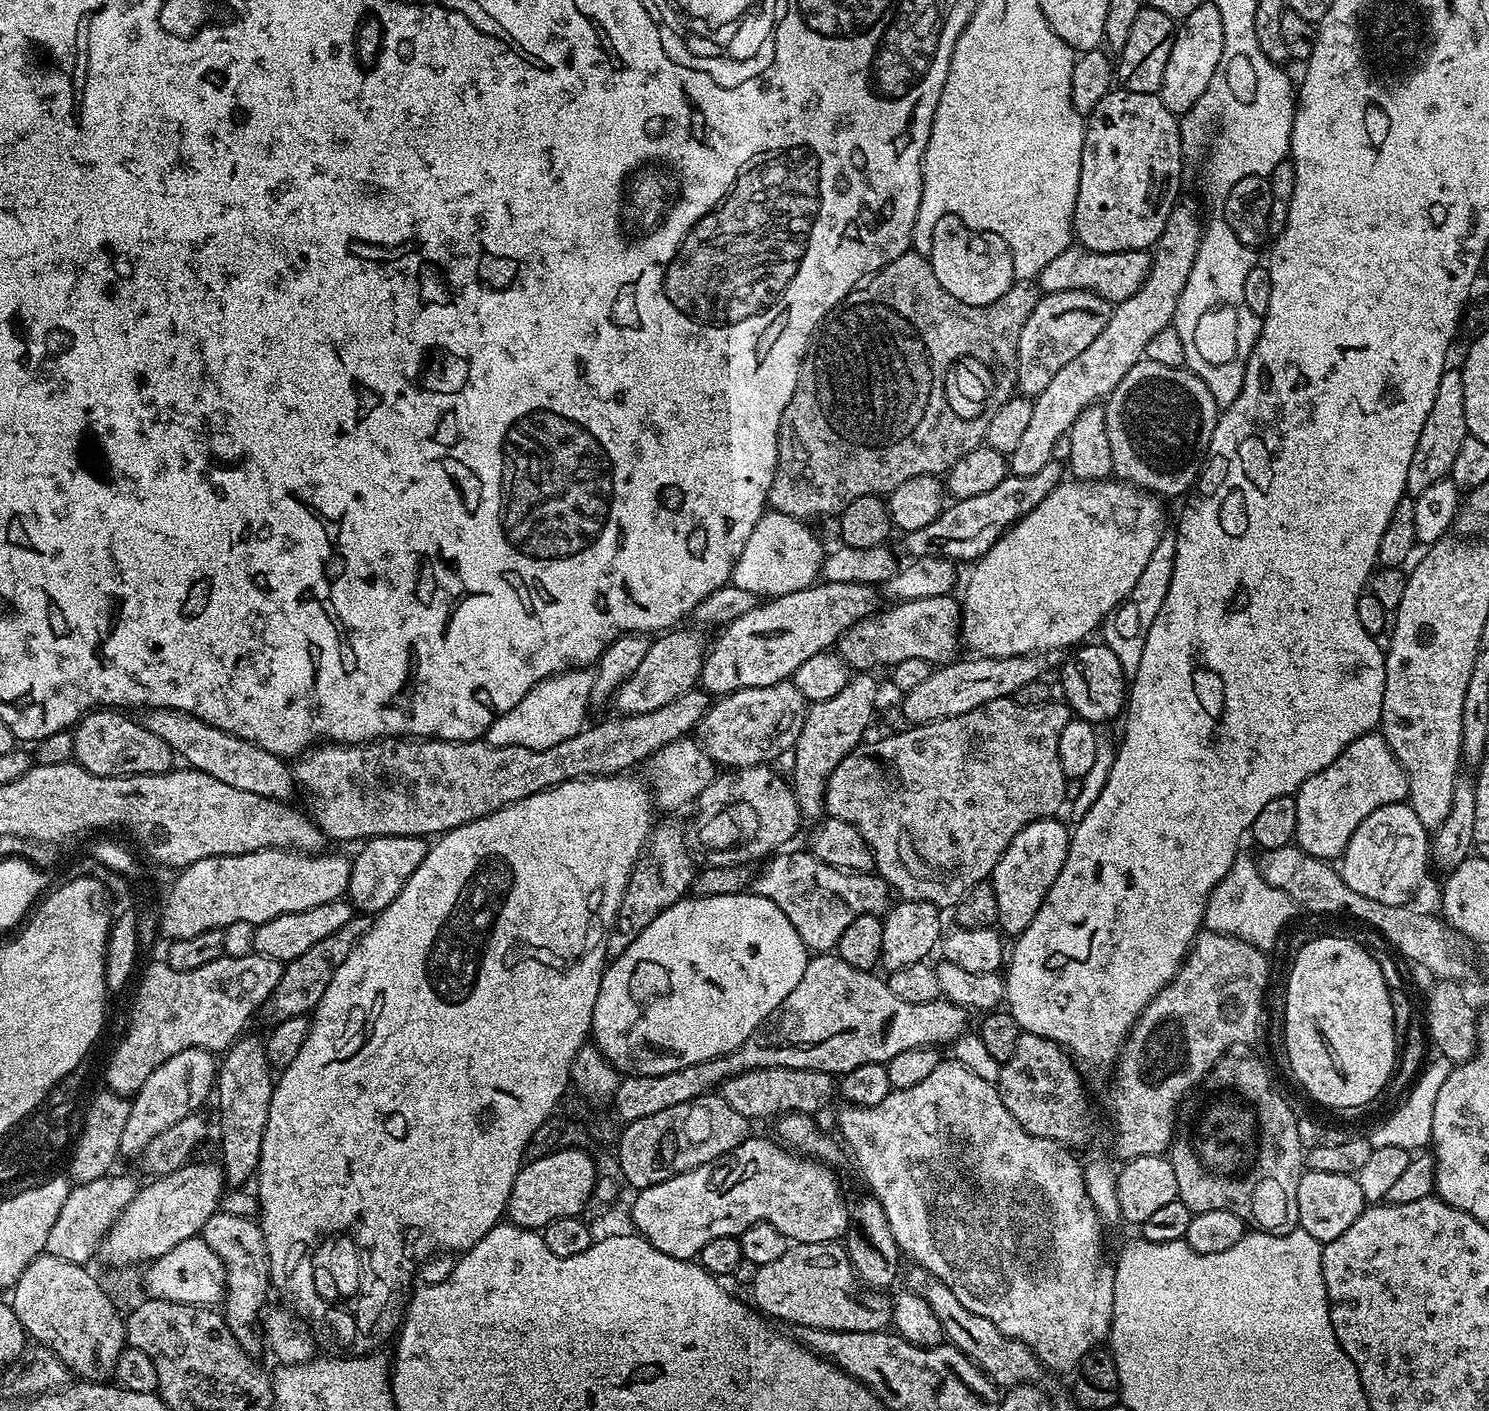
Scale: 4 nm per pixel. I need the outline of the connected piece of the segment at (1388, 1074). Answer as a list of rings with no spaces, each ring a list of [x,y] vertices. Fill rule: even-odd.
[[[1351,935],[1346,936],[1320,936],[1317,940],[1308,940],[1296,952],[1296,961],[1292,964],[1292,969],[1288,972],[1288,989],[1284,992],[1284,1034],[1282,1041],[1286,1047],[1292,1048],[1293,1070],[1300,1072],[1300,1080],[1320,1096],[1320,1100],[1325,1100],[1328,1104],[1360,1104],[1360,1100],[1368,1100],[1372,1092],[1385,1090],[1380,1087],[1384,1085],[1387,1089],[1394,1076],[1394,1069],[1397,1067],[1398,1037],[1394,1032],[1394,1013],[1391,1009],[1390,984],[1386,975],[1379,969],[1378,962],[1375,961],[1373,953],[1363,948]]]

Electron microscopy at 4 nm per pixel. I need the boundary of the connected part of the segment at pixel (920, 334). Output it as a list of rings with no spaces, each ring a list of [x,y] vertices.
[[[909,250],[903,252],[894,262],[890,262],[882,271],[869,276],[863,284],[859,285],[839,306],[832,309],[825,316],[824,321],[816,329],[816,335],[812,337],[808,345],[808,352],[804,355],[804,361],[798,374],[798,382],[794,386],[794,394],[788,400],[788,410],[782,414],[780,429],[778,430],[778,442],[776,443],[776,469],[772,485],[768,491],[768,504],[771,511],[790,514],[794,518],[805,522],[812,522],[815,516],[832,516],[844,511],[854,498],[866,498],[867,496],[883,497],[893,492],[902,482],[919,476],[940,476],[947,473],[949,468],[958,462],[970,450],[981,447],[985,443],[987,426],[989,426],[994,414],[960,414],[954,406],[948,384],[950,380],[961,373],[959,366],[965,363],[964,352],[968,352],[968,359],[974,356],[974,334],[962,334],[968,330],[968,310],[965,302],[954,298],[938,282],[937,275],[931,269],[929,257],[921,252]]]

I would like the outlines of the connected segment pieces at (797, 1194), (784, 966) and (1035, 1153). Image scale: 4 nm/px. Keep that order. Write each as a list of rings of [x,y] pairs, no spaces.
[[[752,1134],[749,1135],[747,1140],[743,1140],[735,1150],[729,1152],[726,1158],[714,1160],[710,1164],[703,1164],[689,1172],[683,1172],[666,1182],[658,1182],[649,1188],[639,1189],[637,1201],[634,1202],[632,1208],[633,1226],[635,1231],[643,1236],[645,1240],[649,1240],[658,1250],[662,1250],[662,1254],[670,1254],[670,1258],[682,1258],[683,1260],[699,1257],[702,1246],[706,1246],[706,1242],[710,1242],[714,1238],[726,1238],[727,1236],[739,1238],[746,1229],[755,1224],[774,1226],[789,1242],[797,1244],[830,1244],[839,1241],[844,1233],[848,1231],[848,1221],[850,1219],[849,1205],[847,1203],[844,1205],[844,1196],[840,1193],[840,1184],[836,1181],[836,1176],[832,1172],[835,1171],[829,1165],[815,1158],[797,1154],[795,1151],[781,1146],[775,1139],[769,1138],[767,1140],[764,1136]]]
[[[748,890],[721,896],[689,895],[679,900],[674,906],[662,910],[662,914],[658,914],[658,918],[654,918],[654,922],[650,922],[650,926],[646,926],[646,930],[642,930],[642,934],[638,934],[638,938],[634,938],[634,942],[630,942],[630,946],[626,946],[626,950],[622,950],[620,956],[615,957],[605,967],[602,982],[598,986],[598,1002],[594,1002],[591,1039],[596,1049],[613,1064],[617,1072],[624,1076],[670,1074],[674,1070],[682,1070],[698,1062],[706,1062],[731,1052],[737,1052],[742,1042],[750,1038],[750,1034],[757,1032],[769,1017],[780,1011],[782,1002],[790,998],[790,990],[798,986],[809,959],[810,953],[802,942],[798,930],[790,926],[790,918],[786,918],[786,914],[782,914],[782,910],[778,910],[778,906],[770,902],[770,898],[762,898]]]
[[[951,1058],[941,1059],[929,1075],[916,1086],[909,1089],[893,1088],[878,1102],[878,1106],[844,1106],[836,1116],[836,1124],[840,1127],[839,1139],[852,1151],[864,1180],[868,1183],[867,1191],[882,1202],[886,1210],[886,1222],[890,1222],[890,1230],[894,1234],[896,1244],[905,1257],[912,1259],[913,1265],[930,1270],[934,1278],[938,1278],[966,1306],[966,1310],[974,1310],[982,1318],[990,1318],[1004,1336],[1022,1342],[1035,1354],[1045,1369],[1052,1372],[1075,1373],[1076,1367],[1090,1354],[1090,1350],[1101,1347],[1109,1339],[1112,1331],[1112,1315],[1114,1314],[1114,1274],[1115,1267],[1104,1261],[1104,1232],[1100,1215],[1095,1204],[1090,1202],[1088,1191],[1084,1185],[1083,1167],[1071,1156],[1069,1149],[1050,1138],[1032,1136],[1016,1121],[1014,1114],[1006,1110],[996,1084],[986,1082],[986,1078],[978,1078],[966,1070],[958,1061]]]

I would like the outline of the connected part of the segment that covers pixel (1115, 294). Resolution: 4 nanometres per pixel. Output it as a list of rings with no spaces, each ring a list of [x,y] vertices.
[[[1070,246],[1058,254],[1058,258],[1048,263],[1038,277],[1038,288],[1041,293],[1065,292],[1066,290],[1086,290],[1102,297],[1103,300],[1117,305],[1130,294],[1138,294],[1138,290],[1146,282],[1150,274],[1152,257],[1147,251],[1115,252],[1102,254],[1089,248]]]

